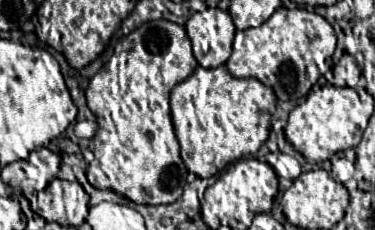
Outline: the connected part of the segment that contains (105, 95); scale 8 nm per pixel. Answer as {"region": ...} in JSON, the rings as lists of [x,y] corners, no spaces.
{"region":[[[153,20],[141,24],[116,45],[113,58],[91,78],[87,86],[87,106],[97,116],[97,132],[93,136],[93,162],[87,168],[87,178],[95,188],[113,190],[135,204],[171,204],[181,196],[187,168],[179,156],[179,142],[173,132],[169,92],[175,84],[189,78],[197,60],[191,52],[191,42],[183,26],[169,20]]]}

